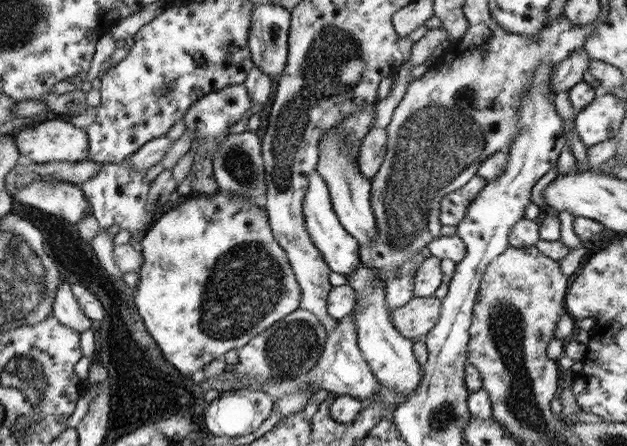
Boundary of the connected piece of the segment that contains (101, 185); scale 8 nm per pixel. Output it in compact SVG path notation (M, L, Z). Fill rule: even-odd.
M126 158L119 163L103 163L91 179L83 181L79 186L90 204L93 218L101 228L108 228L114 223L121 230L127 229L131 233L137 230L144 231L148 225L145 202L149 185L149 181L145 179L145 171L131 169Z

